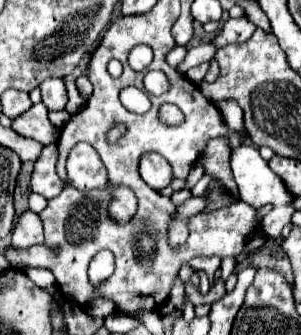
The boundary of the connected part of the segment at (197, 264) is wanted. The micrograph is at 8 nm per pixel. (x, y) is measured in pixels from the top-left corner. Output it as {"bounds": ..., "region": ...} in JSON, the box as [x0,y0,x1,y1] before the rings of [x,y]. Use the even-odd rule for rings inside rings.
{"bounds":[179,256,221,285],"region":[[[213,256],[210,258],[194,258],[187,265],[183,266],[179,271],[179,278],[186,282],[189,280],[189,275],[196,271],[203,271],[208,276],[210,285],[214,283],[215,271],[219,268],[221,258]]]}

